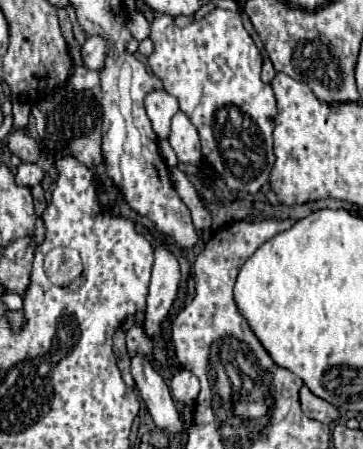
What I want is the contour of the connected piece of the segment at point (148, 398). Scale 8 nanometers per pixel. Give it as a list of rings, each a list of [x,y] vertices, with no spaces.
[[[143,355],[131,357],[131,373],[155,425],[163,431],[179,433],[183,429],[183,421],[175,407],[173,395],[163,377],[151,367],[149,357]]]

